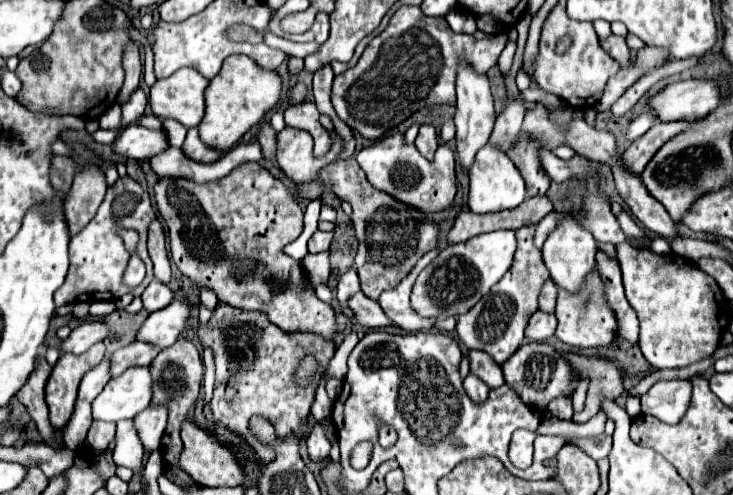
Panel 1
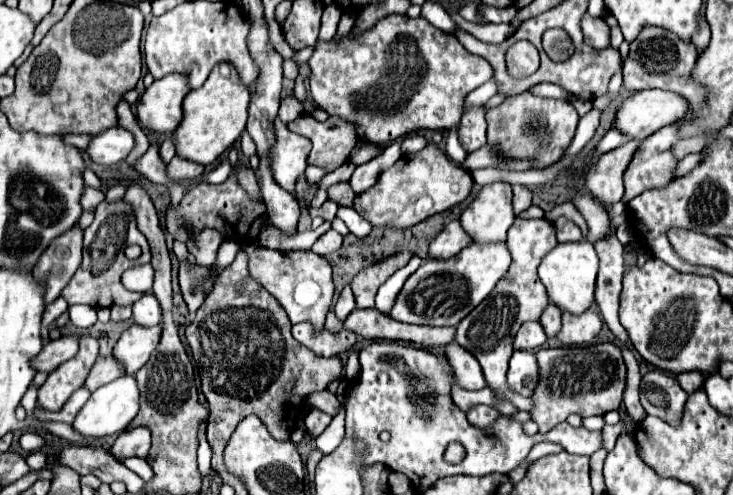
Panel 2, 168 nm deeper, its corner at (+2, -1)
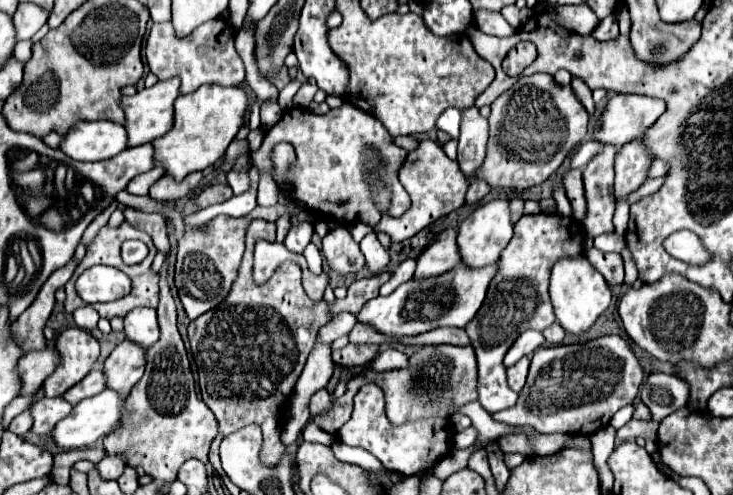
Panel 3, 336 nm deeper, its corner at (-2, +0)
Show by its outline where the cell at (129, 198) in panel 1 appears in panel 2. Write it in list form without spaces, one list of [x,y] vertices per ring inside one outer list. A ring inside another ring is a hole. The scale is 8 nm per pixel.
[[[103,200],[95,210],[93,224],[85,230],[85,242],[83,242],[83,260],[79,270],[73,274],[69,284],[63,288],[61,296],[67,300],[69,306],[73,304],[89,304],[93,308],[111,308],[111,306],[129,306],[135,304],[143,294],[135,294],[123,288],[121,274],[129,268],[147,264],[151,258],[149,246],[145,236],[139,232],[135,222],[135,210],[125,200],[107,202]],[[127,244],[139,244],[143,254],[135,260],[129,260],[125,256]]]

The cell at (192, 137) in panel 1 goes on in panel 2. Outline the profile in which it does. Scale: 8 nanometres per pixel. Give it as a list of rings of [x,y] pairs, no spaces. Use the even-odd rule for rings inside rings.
[[[173,156],[173,160],[167,164],[167,172],[175,180],[193,180],[205,172],[205,166],[195,164],[191,160],[183,160],[181,156]]]

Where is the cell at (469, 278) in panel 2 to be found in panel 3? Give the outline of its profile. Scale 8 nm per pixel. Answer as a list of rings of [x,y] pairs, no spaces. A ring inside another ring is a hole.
[[[457,265],[455,269],[439,277],[407,281],[399,289],[395,289],[389,297],[379,295],[375,299],[369,299],[357,313],[357,321],[373,327],[383,335],[391,335],[393,339],[421,335],[435,327],[465,327],[479,311],[489,281],[495,277],[495,273],[497,265],[481,269],[467,269],[465,265]]]

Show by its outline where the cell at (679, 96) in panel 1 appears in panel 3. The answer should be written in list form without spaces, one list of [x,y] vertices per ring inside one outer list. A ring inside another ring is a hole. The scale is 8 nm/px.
[[[613,95],[597,121],[593,139],[603,145],[623,147],[651,127],[663,111],[665,103],[661,99],[643,95]]]

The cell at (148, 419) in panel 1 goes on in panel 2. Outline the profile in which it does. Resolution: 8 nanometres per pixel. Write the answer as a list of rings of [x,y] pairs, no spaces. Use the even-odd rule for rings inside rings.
[[[139,426],[139,428],[129,428],[121,432],[119,438],[111,446],[111,454],[115,458],[121,458],[121,456],[147,458],[149,448],[151,448],[151,432],[149,428]]]

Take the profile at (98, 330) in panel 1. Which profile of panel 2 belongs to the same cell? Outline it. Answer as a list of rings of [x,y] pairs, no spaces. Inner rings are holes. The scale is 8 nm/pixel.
[[[75,334],[61,336],[59,340],[51,340],[35,356],[33,366],[39,372],[53,372],[57,366],[61,366],[63,362],[71,360],[77,354],[77,350],[79,350],[77,346],[79,346],[79,336],[75,336]]]

